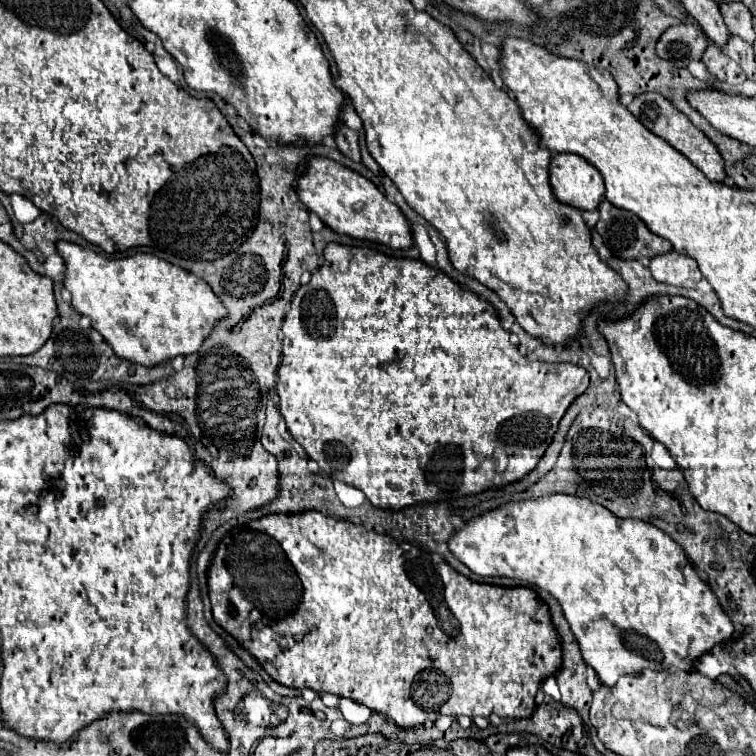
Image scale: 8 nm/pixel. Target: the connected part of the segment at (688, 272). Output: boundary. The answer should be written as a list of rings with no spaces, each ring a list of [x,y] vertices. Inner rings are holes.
[[[678,252],[660,254],[650,260],[650,272],[658,282],[694,288],[696,282],[702,278],[698,264],[690,256],[682,256]]]

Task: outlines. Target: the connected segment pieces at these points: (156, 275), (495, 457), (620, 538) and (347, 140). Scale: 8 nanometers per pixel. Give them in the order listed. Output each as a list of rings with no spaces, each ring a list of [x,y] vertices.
[[[60,242],[58,254],[66,262],[64,286],[72,294],[72,306],[92,320],[92,328],[104,336],[122,360],[136,362],[140,366],[158,366],[176,356],[194,354],[210,336],[216,322],[228,316],[220,298],[202,278],[154,254],[134,254],[124,260],[108,260],[90,248],[80,248],[68,242]]]
[[[328,244],[324,258],[324,266],[312,274],[308,286],[302,286],[296,292],[292,308],[284,318],[284,350],[276,384],[276,392],[280,396],[280,414],[286,420],[288,432],[306,450],[308,458],[318,464],[320,472],[362,490],[370,504],[382,510],[404,510],[406,506],[416,504],[434,504],[442,500],[476,496],[486,490],[514,484],[532,472],[550,446],[564,412],[588,388],[588,372],[576,364],[546,364],[526,360],[516,346],[510,344],[510,334],[500,326],[492,304],[488,310],[488,304],[476,294],[462,290],[444,272],[430,268],[420,260],[388,258],[384,254],[356,254],[354,248],[340,244]]]
[[[552,494],[552,496],[544,496],[538,500],[528,500],[528,502],[510,502],[502,508],[490,510],[486,514],[482,514],[476,520],[466,522],[464,528],[456,530],[456,534],[450,538],[450,550],[452,554],[466,564],[474,574],[478,576],[494,576],[494,578],[516,578],[516,580],[528,580],[530,584],[550,592],[562,606],[564,616],[572,628],[572,632],[576,634],[576,640],[580,644],[582,650],[582,658],[588,666],[594,668],[594,672],[598,674],[600,682],[604,686],[616,686],[620,676],[638,676],[642,670],[668,670],[668,668],[678,668],[678,670],[686,670],[692,672],[694,662],[700,660],[702,654],[706,654],[708,650],[712,650],[714,644],[720,644],[724,640],[728,640],[734,634],[734,626],[728,618],[728,614],[722,610],[718,598],[714,596],[712,588],[698,576],[696,568],[692,566],[692,562],[688,560],[686,552],[660,528],[646,524],[642,520],[622,520],[622,528],[620,528],[620,520],[606,510],[604,506],[590,502],[588,498],[578,498],[578,496],[568,496],[568,494]]]
[[[340,126],[340,132],[336,132],[336,144],[338,150],[348,156],[354,162],[360,162],[360,146],[358,146],[358,132],[350,130],[348,126]]]

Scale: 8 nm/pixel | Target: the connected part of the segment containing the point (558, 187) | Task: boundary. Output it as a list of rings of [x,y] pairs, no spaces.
[[[556,154],[550,160],[550,186],[562,204],[578,210],[596,210],[604,196],[600,172],[576,154]]]

